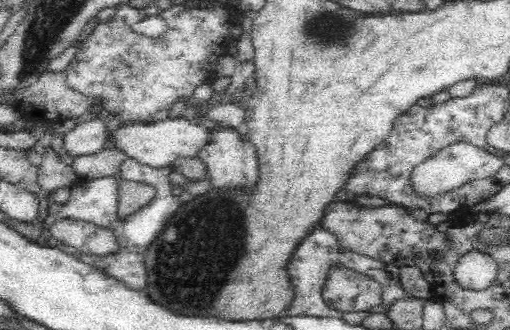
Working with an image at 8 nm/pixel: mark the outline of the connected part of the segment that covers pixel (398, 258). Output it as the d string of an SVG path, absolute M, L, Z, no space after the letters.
M355 200L329 204L320 225L335 234L341 247L395 264L397 268L417 266L425 276L435 268L437 258L433 253L447 251L445 232L439 232L435 226L427 220L415 219L400 204L365 208Z

